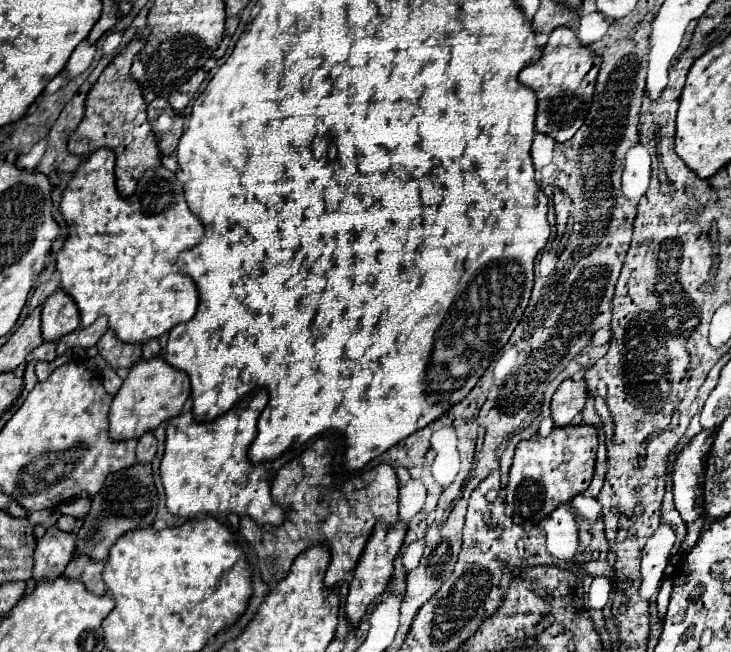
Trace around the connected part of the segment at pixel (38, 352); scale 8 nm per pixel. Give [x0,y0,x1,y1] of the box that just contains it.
[32,343,56,361]

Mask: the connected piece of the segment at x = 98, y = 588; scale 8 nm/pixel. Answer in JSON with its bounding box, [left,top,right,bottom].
[80,561,106,595]

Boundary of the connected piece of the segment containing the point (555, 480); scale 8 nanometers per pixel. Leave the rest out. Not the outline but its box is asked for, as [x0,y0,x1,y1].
[506,425,598,525]

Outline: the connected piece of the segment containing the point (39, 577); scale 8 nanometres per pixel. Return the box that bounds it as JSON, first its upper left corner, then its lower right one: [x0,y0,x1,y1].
[34,527,76,583]

